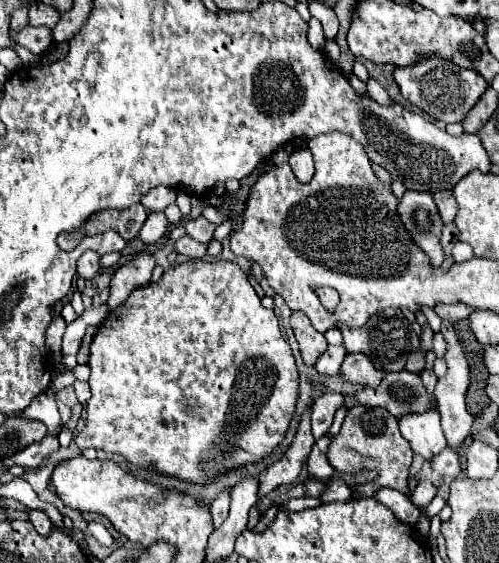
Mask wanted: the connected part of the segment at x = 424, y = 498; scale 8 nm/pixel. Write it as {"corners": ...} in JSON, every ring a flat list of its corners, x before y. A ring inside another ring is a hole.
{"corners":[[421,481,419,485,417,485,417,489,411,493,411,503,417,507,417,509,423,509,423,507,427,507,429,503,431,503,431,499,435,497,435,485,431,485,429,481]]}

